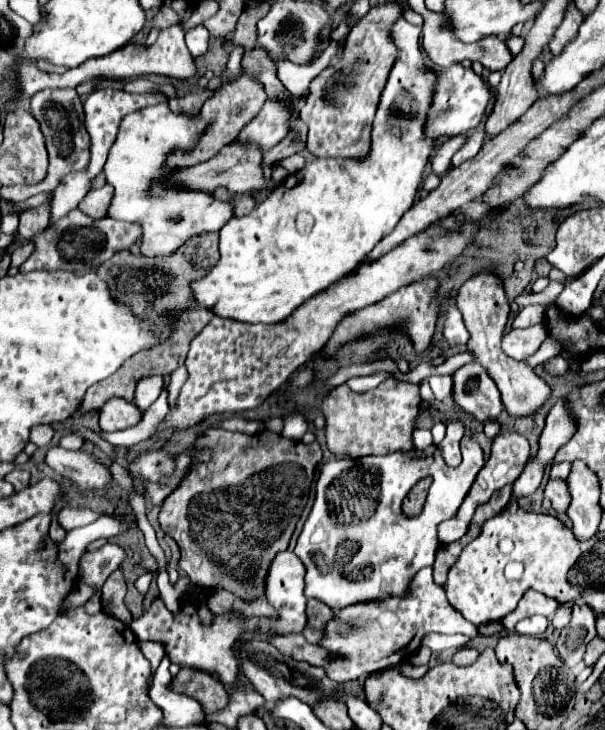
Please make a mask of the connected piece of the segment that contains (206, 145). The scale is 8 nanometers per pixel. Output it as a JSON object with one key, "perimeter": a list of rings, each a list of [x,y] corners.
{"perimeter":[[[241,74],[235,82],[221,86],[219,92],[203,104],[205,110],[201,112],[201,118],[205,118],[207,128],[199,134],[193,150],[171,150],[165,158],[163,170],[167,172],[167,170],[175,170],[175,168],[187,168],[187,166],[213,158],[223,146],[227,146],[229,142],[233,142],[237,138],[237,134],[241,132],[241,128],[245,124],[249,124],[261,112],[261,106],[265,104],[265,100],[267,100],[267,96],[265,96],[261,84],[257,84],[253,78],[249,78],[245,74]]]}

